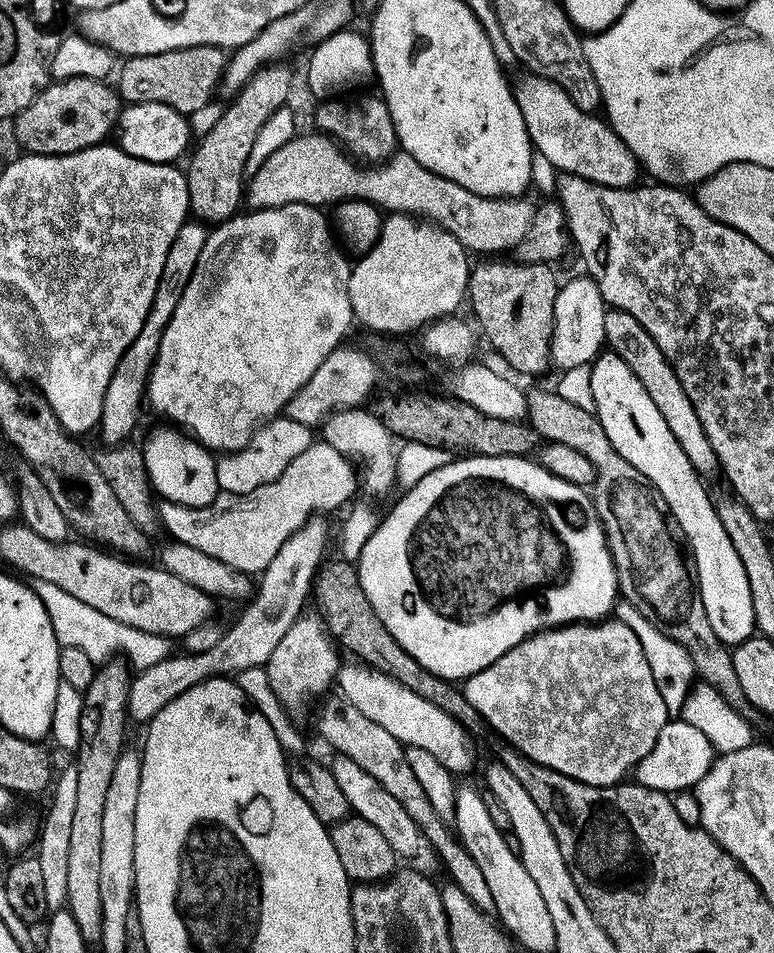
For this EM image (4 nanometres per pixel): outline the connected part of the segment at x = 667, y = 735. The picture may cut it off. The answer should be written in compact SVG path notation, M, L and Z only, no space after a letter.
M682 718L669 719L668 723L662 726L653 749L635 766L634 780L650 790L680 793L695 789L699 780L710 770L713 761L714 749L706 734L702 734L702 730L690 726L690 722Z

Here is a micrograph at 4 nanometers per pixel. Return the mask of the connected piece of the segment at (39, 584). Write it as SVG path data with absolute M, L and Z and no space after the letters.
M38 580L35 581L34 587L42 606L46 606L50 614L50 622L54 626L57 642L62 646L78 646L78 650L85 652L97 666L119 654L126 658L133 669L141 670L169 657L169 637L146 634L142 630L122 626L122 622L114 622L114 618L106 618L106 614L94 610L94 606L86 606L86 602L78 602L78 598L73 598L71 594L66 594L66 590L53 586L50 582Z

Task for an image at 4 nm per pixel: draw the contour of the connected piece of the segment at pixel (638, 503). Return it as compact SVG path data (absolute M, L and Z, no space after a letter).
M540 388L534 389L533 392L529 391L526 397L528 400L527 419L533 430L539 434L541 441L571 446L573 450L578 450L578 454L588 458L596 468L596 482L591 485L590 495L600 524L604 527L604 537L608 539L608 549L616 567L619 595L632 603L637 608L638 613L642 614L643 618L648 619L660 632L669 636L674 642L680 643L689 652L689 656L693 660L695 675L703 683L714 686L714 690L718 690L718 694L722 694L722 698L726 698L726 702L730 702L730 706L734 706L739 712L751 713L753 711L752 704L746 698L746 694L742 694L742 685L738 682L738 674L734 674L729 645L723 644L718 638L718 634L714 634L714 626L710 626L710 618L706 618L706 610L694 591L694 580L690 575L685 553L684 556L680 553L680 548L676 545L677 537L675 535L672 537L668 533L669 521L666 519L661 505L655 499L652 501L648 497L649 489L646 487L645 481L641 479L640 472L634 466L630 466L630 462L626 462L626 458L622 458L622 454L618 454L618 450L614 450L610 438L606 438L606 430L602 430L602 422L596 417L595 411L589 410L587 407L584 409L582 405L575 404L574 401L567 400L566 397L559 396L556 392L543 392Z

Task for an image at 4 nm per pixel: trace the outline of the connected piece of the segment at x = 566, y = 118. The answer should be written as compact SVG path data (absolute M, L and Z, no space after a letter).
M537 74L524 76L515 83L513 96L522 111L533 149L545 163L557 171L570 172L608 188L628 188L637 183L640 163L607 121L578 108L555 82Z

